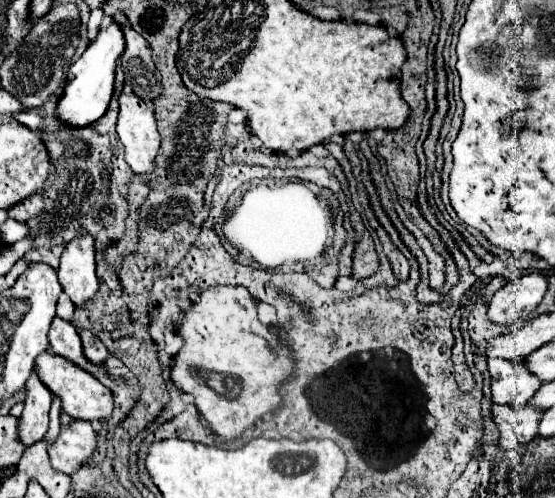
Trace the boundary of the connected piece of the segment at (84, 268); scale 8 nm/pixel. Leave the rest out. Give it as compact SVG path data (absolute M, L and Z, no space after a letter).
M78 235L60 255L58 279L74 305L84 305L98 291L100 281L96 277L94 255L94 239L90 235Z

